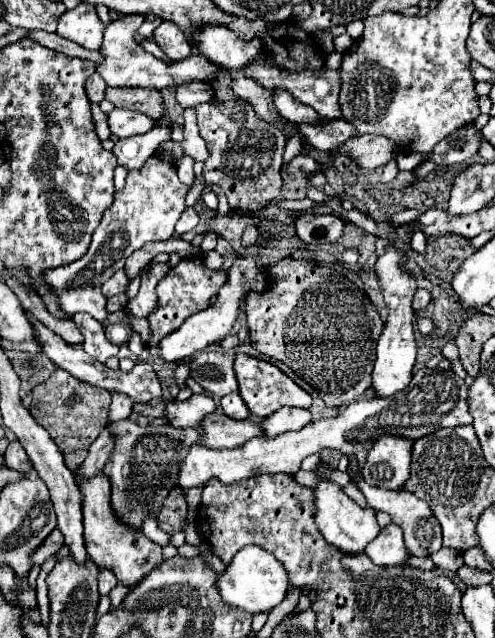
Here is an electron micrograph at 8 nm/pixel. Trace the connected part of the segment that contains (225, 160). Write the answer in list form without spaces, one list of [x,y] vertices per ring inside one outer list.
[[[241,99],[223,101],[219,105],[203,103],[195,111],[197,111],[199,135],[205,139],[207,149],[211,153],[211,157],[205,161],[203,177],[205,177],[205,181],[209,185],[219,185],[225,191],[225,195],[229,199],[231,211],[237,211],[237,213],[257,213],[263,207],[267,207],[271,201],[275,201],[279,197],[281,185],[283,185],[281,161],[283,161],[283,151],[285,151],[285,137],[281,135],[281,131],[277,131],[269,123],[259,121],[255,111],[247,103],[243,103]]]

